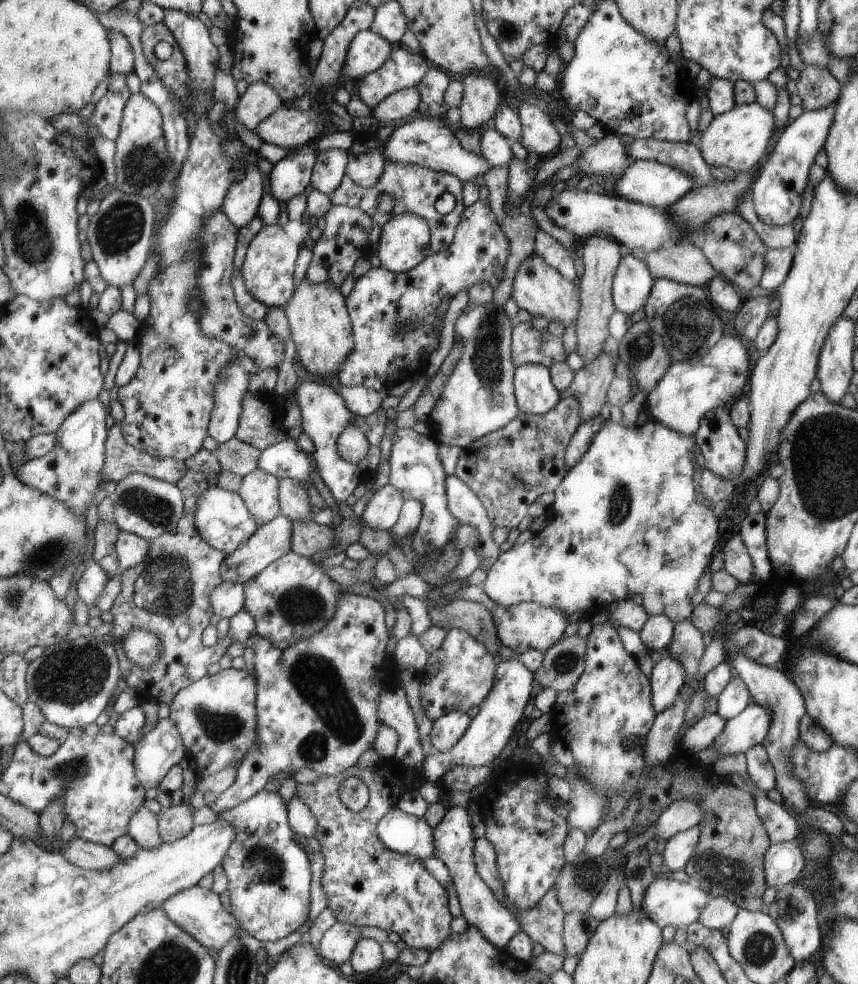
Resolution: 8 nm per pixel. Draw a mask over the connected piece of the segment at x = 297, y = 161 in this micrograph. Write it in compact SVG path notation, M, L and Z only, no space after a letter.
M314 143L303 145L274 165L268 179L273 198L286 203L311 185L318 153Z

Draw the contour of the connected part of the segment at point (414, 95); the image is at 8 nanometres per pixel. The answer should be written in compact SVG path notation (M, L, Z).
M415 87L398 90L372 110L378 122L395 122L413 114L419 102L419 93Z

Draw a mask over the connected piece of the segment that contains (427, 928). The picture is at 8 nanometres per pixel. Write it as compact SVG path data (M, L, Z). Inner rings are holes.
M390 759L377 764L375 767L359 768L355 765L338 775L318 775L318 779L311 784L299 783L296 785L296 794L299 795L318 818L318 827L315 838L321 846L325 857L323 869L323 888L329 897L329 908L337 920L350 925L376 926L387 933L396 932L405 939L408 946L423 948L428 953L441 947L451 935L450 924L452 917L447 907L447 891L433 875L423 866L415 854L403 854L391 850L378 835L379 821L397 804L397 800L415 788L416 780L422 777L420 770L406 767L401 761ZM354 776L360 778L369 788L367 806L359 812L353 812L343 804L339 796L339 786L345 778Z

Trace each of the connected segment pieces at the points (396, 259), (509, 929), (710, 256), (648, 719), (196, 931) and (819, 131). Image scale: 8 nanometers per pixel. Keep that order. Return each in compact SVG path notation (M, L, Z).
M399 213L381 226L376 251L381 266L394 273L407 272L431 253L430 226L423 217Z
M451 805L445 812L445 818L432 830L434 837L434 857L439 859L447 868L450 880L456 890L461 916L468 925L474 926L483 938L490 941L498 948L504 948L513 934L520 930L515 917L492 895L492 890L481 880L477 874L473 845L475 836L471 829L471 817L467 812L467 806Z
M721 213L712 216L703 227L703 245L700 251L719 276L730 281L744 295L753 286L757 286L763 267L764 254L769 248L765 246L757 233L739 214Z
M609 622L591 626L586 641L585 667L576 683L569 690L557 693L553 708L548 712L551 719L549 735L571 751L574 762L584 766L588 777L596 789L603 789L608 798L608 806L604 809L603 821L621 815L627 801L634 795L642 771L642 748L639 745L624 747L623 742L629 737L643 737L654 724L654 708L649 698L649 680L641 674L633 656L629 656L621 642L617 640L617 632Z
M200 884L174 894L159 906L175 924L192 934L203 946L215 948L217 951L220 951L227 942L232 941L235 935L238 936L241 931L245 931L232 911L223 908L221 896L211 889L203 888Z
M835 102L825 108L803 111L778 134L767 160L756 169L753 181L752 203L755 214L768 225L786 225L797 216L801 204L801 192L807 184L807 170L813 164L815 154L823 148L825 139L834 122Z

